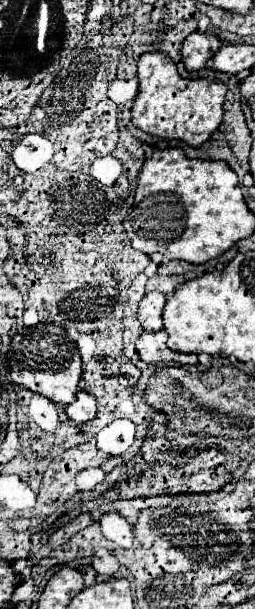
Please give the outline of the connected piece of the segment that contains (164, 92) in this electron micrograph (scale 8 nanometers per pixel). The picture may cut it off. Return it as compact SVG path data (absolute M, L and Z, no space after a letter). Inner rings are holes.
M165 52L141 54L139 62L139 94L131 108L133 126L159 138L177 138L193 148L199 148L219 128L223 118L223 100L227 86L209 82L207 78L181 78L173 60Z

